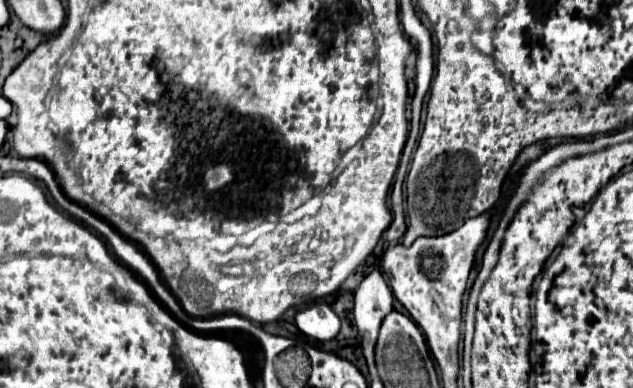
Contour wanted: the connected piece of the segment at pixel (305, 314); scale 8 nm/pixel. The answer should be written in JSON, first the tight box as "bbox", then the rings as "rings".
{"bbox":[295,304,341,342],"rings":[[[311,304],[309,308],[297,312],[295,322],[303,334],[319,342],[333,340],[341,328],[339,316],[327,304]]]}

